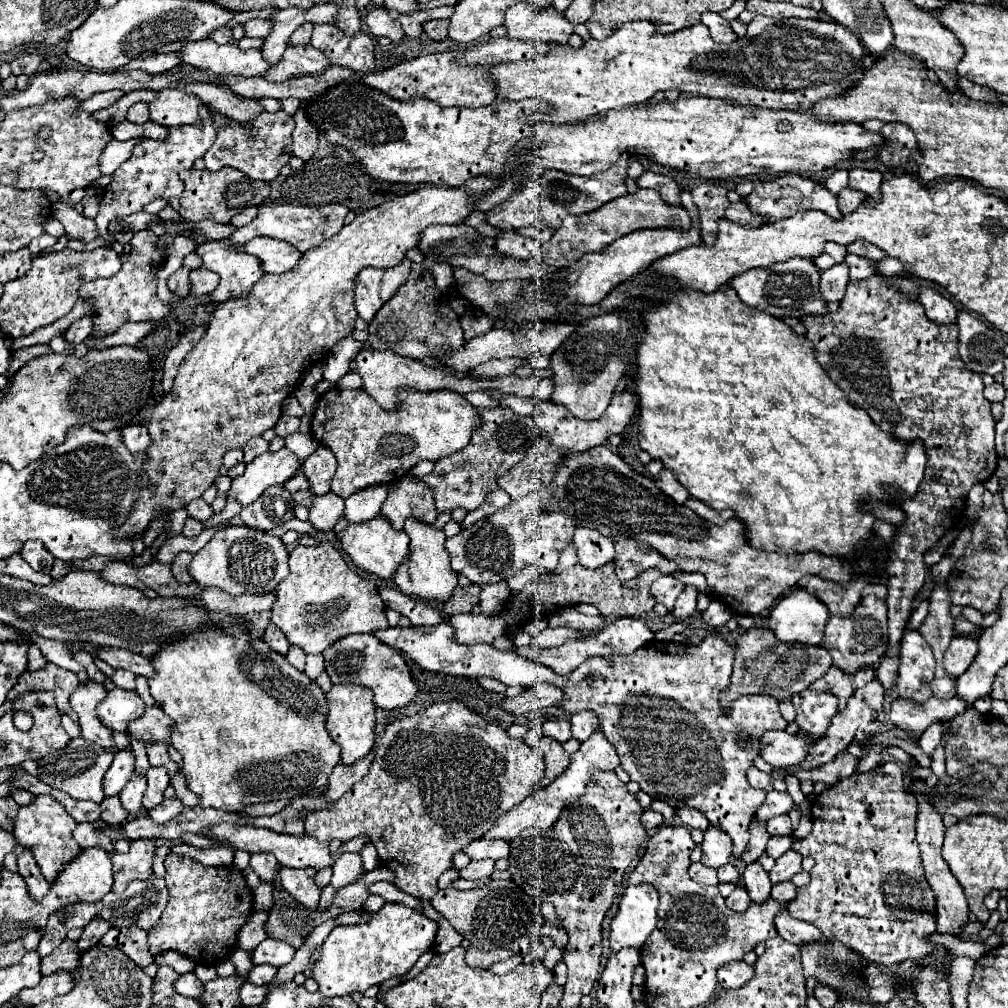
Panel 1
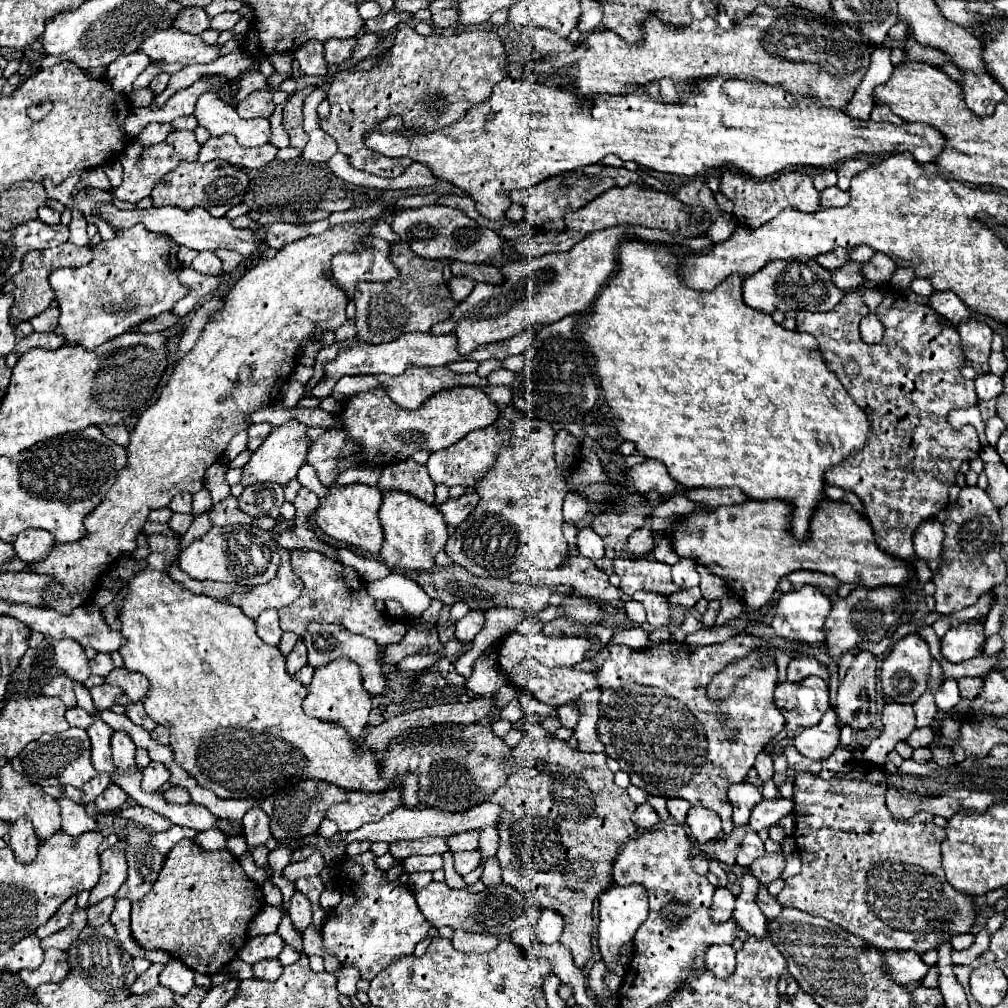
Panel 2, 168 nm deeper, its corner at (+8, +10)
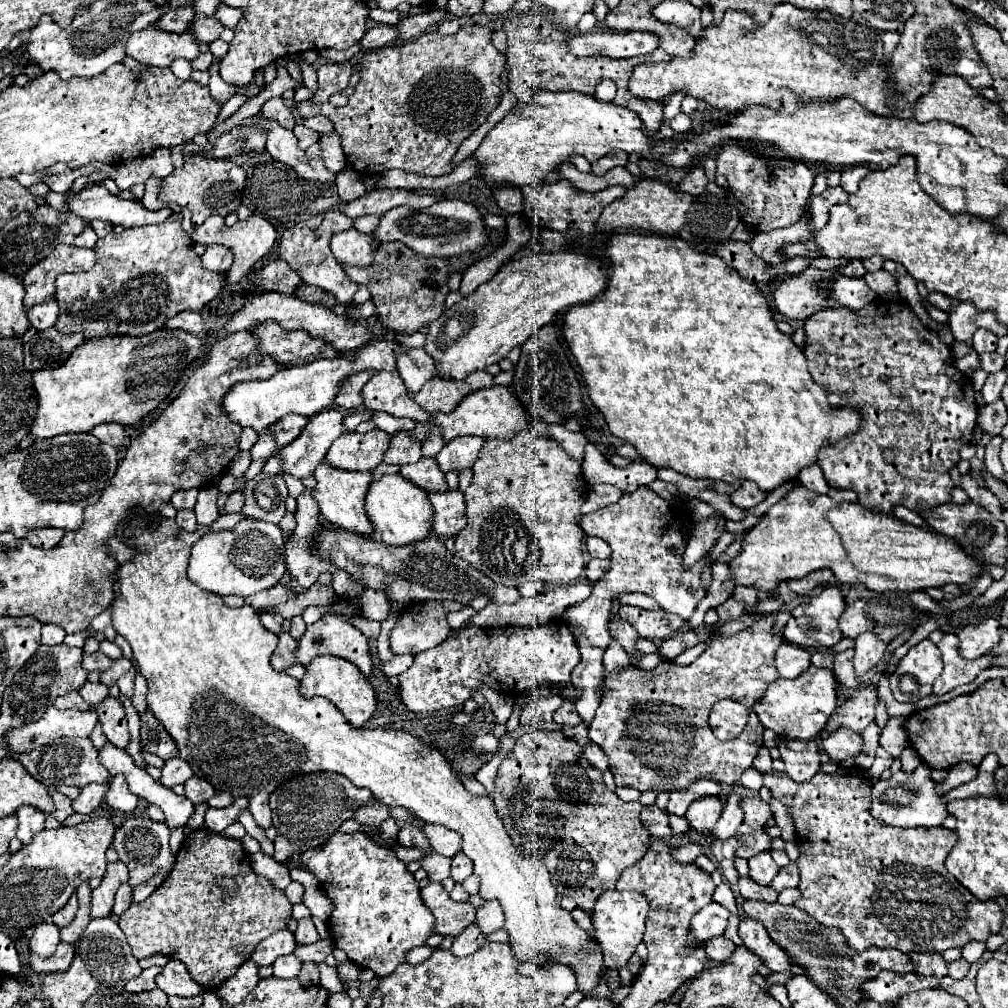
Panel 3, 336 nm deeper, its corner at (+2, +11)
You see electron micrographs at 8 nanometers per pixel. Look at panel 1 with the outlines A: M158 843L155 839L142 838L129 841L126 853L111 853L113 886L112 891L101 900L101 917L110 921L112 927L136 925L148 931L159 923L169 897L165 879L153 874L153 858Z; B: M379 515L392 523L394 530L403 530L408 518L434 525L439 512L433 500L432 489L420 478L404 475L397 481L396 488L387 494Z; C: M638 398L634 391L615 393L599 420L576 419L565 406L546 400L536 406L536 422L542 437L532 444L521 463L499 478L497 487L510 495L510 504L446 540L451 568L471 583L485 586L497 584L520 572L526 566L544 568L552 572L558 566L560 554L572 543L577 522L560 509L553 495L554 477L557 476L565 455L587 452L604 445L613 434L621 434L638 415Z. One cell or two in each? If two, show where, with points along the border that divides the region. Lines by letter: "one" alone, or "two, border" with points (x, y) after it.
A: two, border (152, 872), (144, 879), (133, 880), (119, 893), (110, 891)
B: one
C: two, border (542, 436), (553, 445), (563, 456)

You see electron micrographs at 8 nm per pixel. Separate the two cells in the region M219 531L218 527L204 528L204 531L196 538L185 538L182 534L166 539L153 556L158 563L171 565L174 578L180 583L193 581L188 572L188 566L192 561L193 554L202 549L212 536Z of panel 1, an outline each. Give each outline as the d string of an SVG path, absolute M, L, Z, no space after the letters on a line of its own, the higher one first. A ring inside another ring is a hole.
M218 527L204 528L204 531L196 536L196 538L185 538L182 534L170 537L157 549L158 551L153 557L158 563L172 565L172 561L174 561L176 555L180 552L189 552L193 555L202 549L212 539L212 536L216 535L217 531L219 531Z
M180 552L172 561L172 572L174 578L180 583L190 583L193 581L192 577L188 572L188 566L192 561L193 555L189 552Z

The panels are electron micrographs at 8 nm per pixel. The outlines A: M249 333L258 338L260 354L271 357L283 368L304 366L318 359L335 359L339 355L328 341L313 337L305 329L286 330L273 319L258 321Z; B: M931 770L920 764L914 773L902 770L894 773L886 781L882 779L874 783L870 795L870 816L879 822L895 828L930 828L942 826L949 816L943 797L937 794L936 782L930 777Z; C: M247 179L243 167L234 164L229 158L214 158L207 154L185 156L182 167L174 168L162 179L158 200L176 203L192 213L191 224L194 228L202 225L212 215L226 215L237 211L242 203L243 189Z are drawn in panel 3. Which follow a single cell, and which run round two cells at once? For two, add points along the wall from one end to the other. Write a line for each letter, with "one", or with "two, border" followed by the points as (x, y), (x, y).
A: one
B: one
C: one

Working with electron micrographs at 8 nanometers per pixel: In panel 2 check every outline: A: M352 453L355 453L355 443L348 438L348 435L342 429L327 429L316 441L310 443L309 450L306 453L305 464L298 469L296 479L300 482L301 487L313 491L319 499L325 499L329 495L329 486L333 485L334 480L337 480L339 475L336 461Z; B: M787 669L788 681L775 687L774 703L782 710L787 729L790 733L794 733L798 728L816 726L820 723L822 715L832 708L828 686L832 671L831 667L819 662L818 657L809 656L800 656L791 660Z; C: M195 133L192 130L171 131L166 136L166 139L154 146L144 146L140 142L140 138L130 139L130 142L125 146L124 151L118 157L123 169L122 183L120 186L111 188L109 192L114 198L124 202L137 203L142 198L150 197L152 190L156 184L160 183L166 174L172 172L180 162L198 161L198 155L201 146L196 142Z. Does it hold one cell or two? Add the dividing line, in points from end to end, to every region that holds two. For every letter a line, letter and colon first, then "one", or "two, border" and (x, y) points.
A: two, border (305, 463), (307, 462), (313, 467), (317, 479), (328, 487)
B: two, border (788, 681), (800, 681), (811, 675), (818, 675), (827, 683)
C: one

